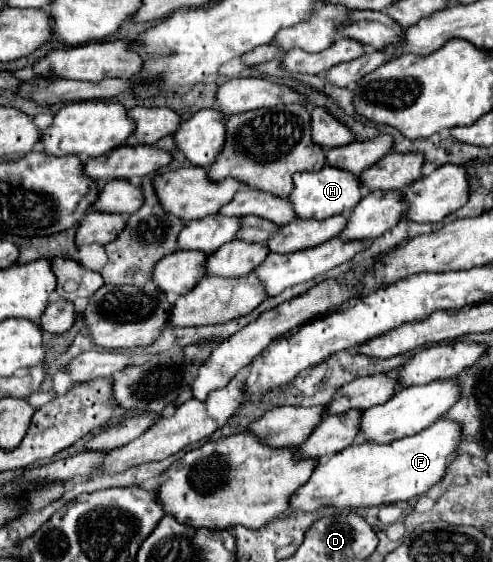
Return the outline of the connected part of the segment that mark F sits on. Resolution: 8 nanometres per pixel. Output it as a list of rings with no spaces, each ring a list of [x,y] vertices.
[[[440,419],[416,435],[392,441],[392,445],[360,445],[352,443],[340,453],[318,461],[312,477],[290,497],[290,513],[312,513],[322,507],[360,509],[408,501],[426,493],[436,485],[448,465],[448,457],[456,451],[460,425]]]

